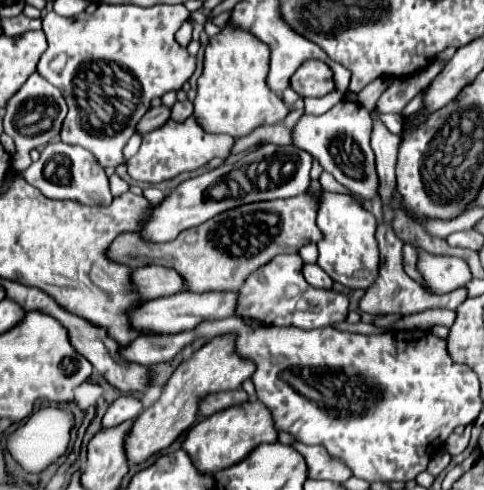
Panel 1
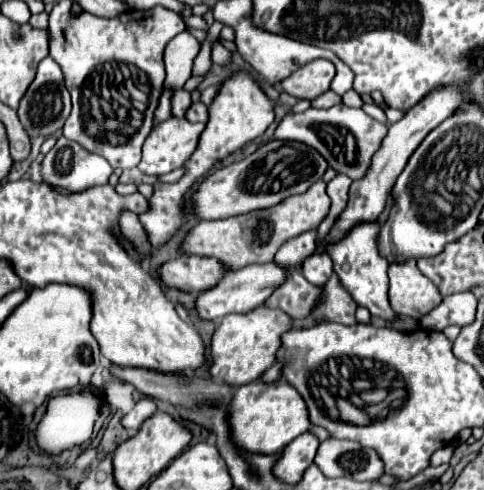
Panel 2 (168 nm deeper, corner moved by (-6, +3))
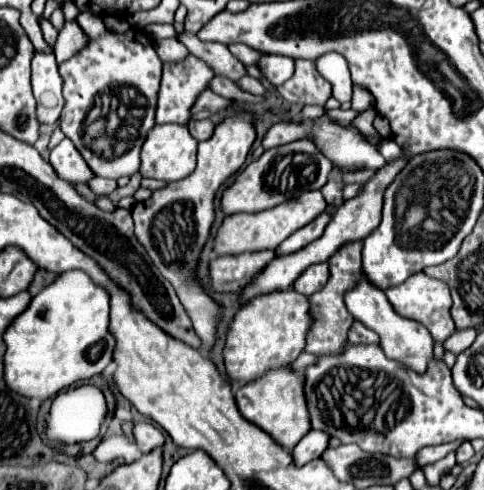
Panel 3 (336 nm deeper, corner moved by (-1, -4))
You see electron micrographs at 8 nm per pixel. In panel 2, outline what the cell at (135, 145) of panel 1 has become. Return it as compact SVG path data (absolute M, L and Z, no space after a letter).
M164 89L162 97L160 97L160 105L154 113L154 121L160 123L160 121L166 121L170 117L172 117L172 89Z

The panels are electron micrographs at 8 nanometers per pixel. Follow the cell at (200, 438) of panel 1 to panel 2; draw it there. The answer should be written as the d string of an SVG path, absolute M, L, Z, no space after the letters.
M252 381L244 387L238 387L230 403L230 413L232 439L236 441L236 445L252 453L278 453L298 435L310 429L306 403L300 393L286 381Z

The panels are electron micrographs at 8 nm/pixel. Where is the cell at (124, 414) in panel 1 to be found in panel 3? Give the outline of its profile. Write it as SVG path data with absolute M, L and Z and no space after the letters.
M137 422L133 426L133 438L135 438L135 444L139 446L141 452L149 452L151 448L163 444L161 432L155 426L147 424L147 422Z

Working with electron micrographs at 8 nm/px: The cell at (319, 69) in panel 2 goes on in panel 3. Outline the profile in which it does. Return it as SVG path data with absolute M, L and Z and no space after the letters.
M295 60L295 74L277 86L277 94L287 104L319 104L331 96L331 84L315 70L313 60Z

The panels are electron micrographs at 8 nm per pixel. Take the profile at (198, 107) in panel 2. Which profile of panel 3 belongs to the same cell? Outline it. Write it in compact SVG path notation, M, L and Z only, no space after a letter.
M191 118L187 122L187 128L189 128L191 136L195 136L197 140L207 140L207 136L211 136L211 132L213 132L213 122L209 118L205 118L205 120L193 120Z

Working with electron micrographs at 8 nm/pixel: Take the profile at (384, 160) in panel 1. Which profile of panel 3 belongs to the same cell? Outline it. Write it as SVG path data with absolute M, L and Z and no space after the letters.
M413 274L403 284L387 288L385 296L389 298L393 310L399 316L421 322L431 332L433 340L447 340L447 336L451 336L451 332L455 330L455 324L453 324L453 320L449 316L449 304L451 304L449 288L441 280L431 280L425 274Z

